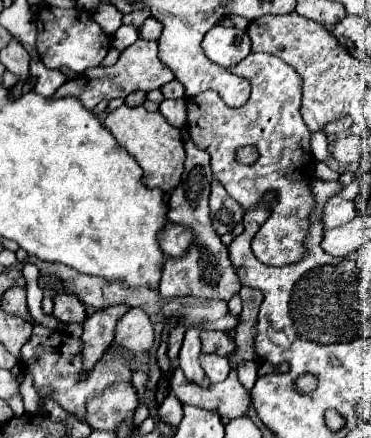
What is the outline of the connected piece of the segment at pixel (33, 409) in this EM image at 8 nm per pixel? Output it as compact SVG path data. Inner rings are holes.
M27 373L21 383L21 395L23 395L23 403L25 403L27 413L41 413L41 407L37 405L37 391L31 383L31 375L27 375Z

